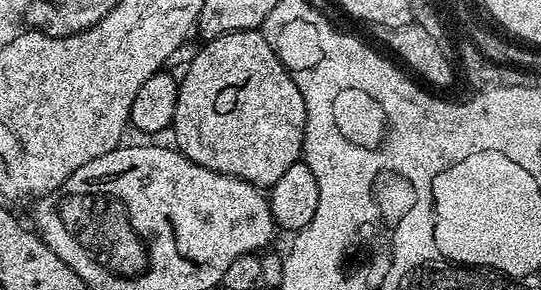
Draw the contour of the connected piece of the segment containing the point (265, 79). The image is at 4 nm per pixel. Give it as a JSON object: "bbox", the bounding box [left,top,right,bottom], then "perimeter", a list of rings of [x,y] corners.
{"bbox":[174,29,307,188],"perimeter":[[[262,29],[220,34],[202,45],[196,49],[193,64],[189,64],[179,82],[174,145],[203,168],[270,188],[293,163],[300,161],[307,123],[305,96],[301,96],[301,88],[291,79],[291,70],[281,64]]]}

